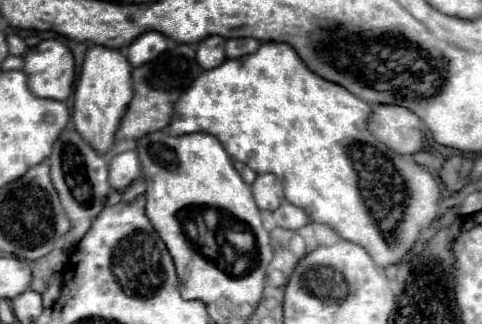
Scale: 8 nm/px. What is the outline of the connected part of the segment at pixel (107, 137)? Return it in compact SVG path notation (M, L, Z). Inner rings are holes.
M99 45L91 47L85 55L85 63L75 87L73 123L79 135L83 135L83 141L91 143L91 147L95 147L99 155L107 153L113 147L115 133L131 99L133 99L133 81L131 81L129 61L117 49L107 49Z

